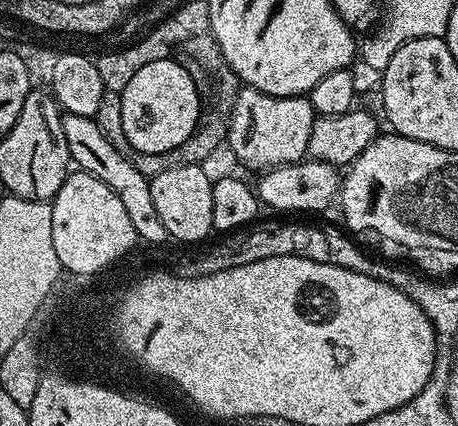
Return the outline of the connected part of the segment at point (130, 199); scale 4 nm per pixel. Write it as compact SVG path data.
M64 114L61 115L60 122L71 163L79 171L88 172L94 178L106 182L106 186L110 186L110 190L118 194L118 202L122 202L137 237L148 244L169 243L166 226L162 226L162 218L158 218L158 210L154 210L154 202L150 198L149 177L143 176L135 163L131 159L127 160L122 154L124 152L104 136L93 117Z

